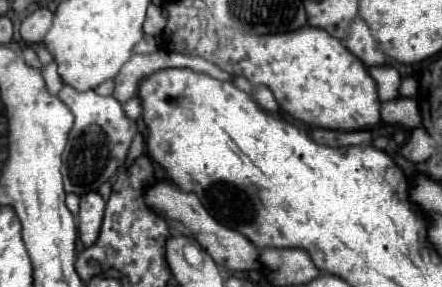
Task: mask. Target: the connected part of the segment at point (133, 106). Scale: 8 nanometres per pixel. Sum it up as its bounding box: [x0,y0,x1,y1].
[125,95,143,119]

